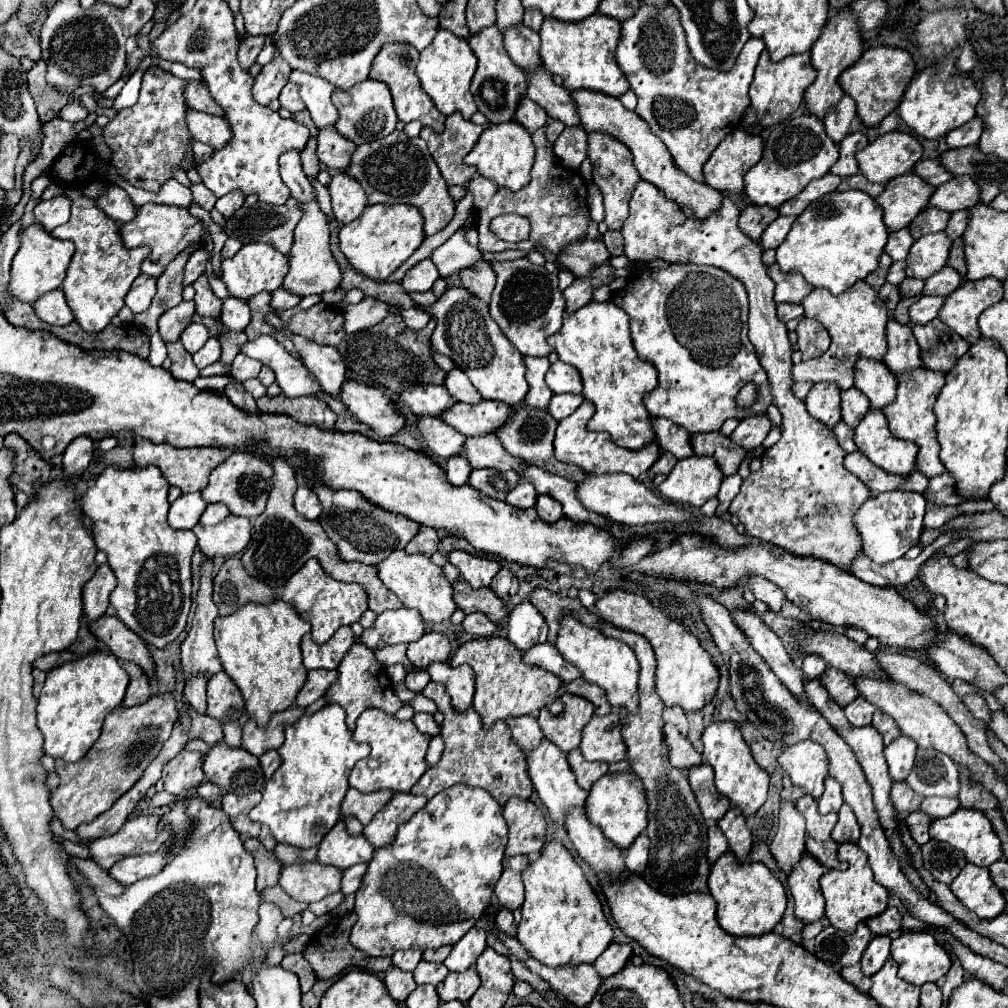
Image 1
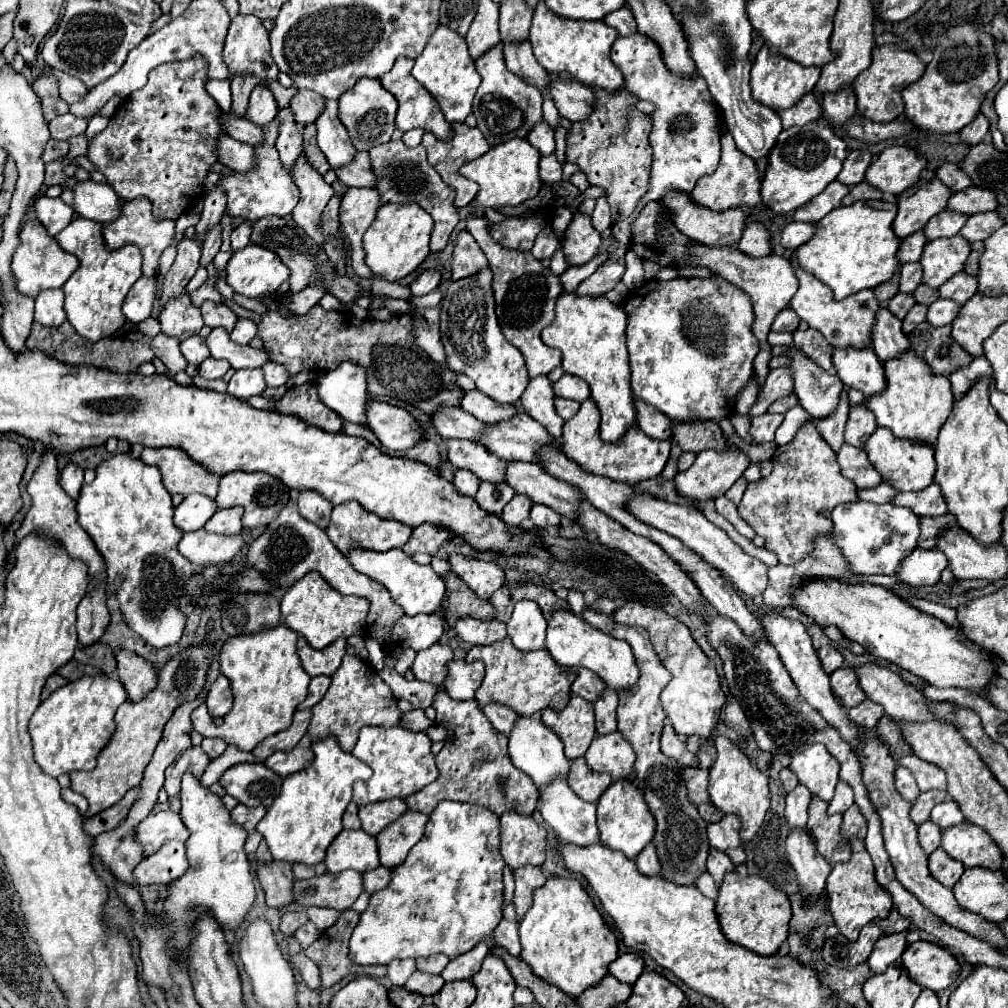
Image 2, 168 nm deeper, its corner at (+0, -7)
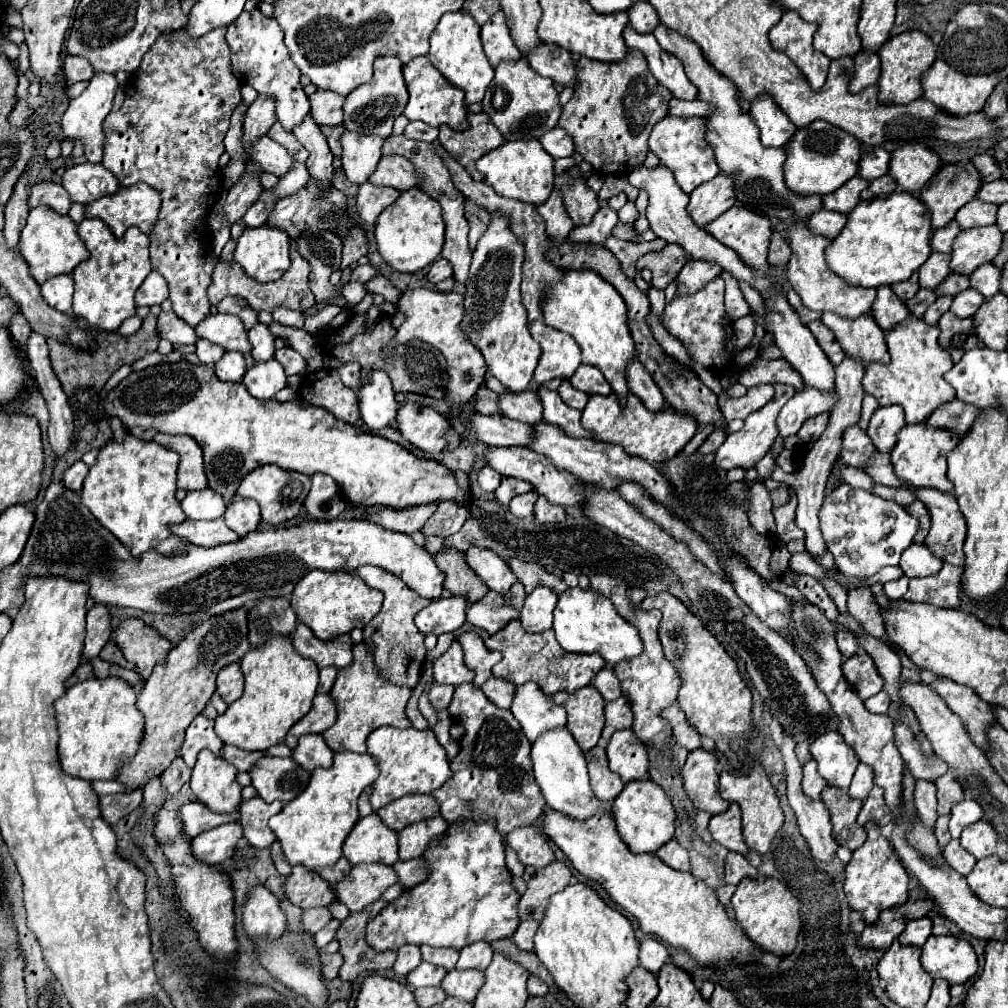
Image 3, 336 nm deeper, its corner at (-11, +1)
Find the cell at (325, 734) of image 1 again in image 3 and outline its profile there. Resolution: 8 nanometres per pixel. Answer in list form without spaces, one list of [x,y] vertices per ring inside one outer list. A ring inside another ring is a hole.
[[[334,753],[334,765],[328,769],[316,769],[312,771],[312,779],[308,783],[308,787],[304,789],[304,793],[300,793],[296,799],[292,799],[292,803],[286,803],[282,807],[280,813],[276,813],[270,819],[270,829],[274,831],[274,835],[278,837],[278,841],[282,843],[282,851],[288,859],[290,865],[304,865],[306,869],[314,871],[326,865],[336,863],[342,857],[342,843],[348,837],[348,833],[352,831],[352,827],[356,825],[358,817],[358,807],[356,801],[360,797],[360,793],[372,785],[376,781],[380,773],[380,767],[376,763],[376,759],[372,759],[372,755],[356,755],[356,753]]]

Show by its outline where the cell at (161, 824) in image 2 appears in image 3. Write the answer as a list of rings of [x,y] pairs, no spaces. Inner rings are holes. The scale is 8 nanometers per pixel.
[[[190,801],[186,805],[182,805],[178,809],[178,817],[182,819],[184,825],[184,835],[196,837],[202,831],[208,831],[212,827],[218,827],[222,823],[230,823],[230,821],[238,821],[238,811],[232,815],[218,815],[208,811],[202,803],[198,801]]]

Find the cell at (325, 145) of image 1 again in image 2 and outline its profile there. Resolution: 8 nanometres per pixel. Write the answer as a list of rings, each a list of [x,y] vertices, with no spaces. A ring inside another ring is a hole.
[[[357,153],[357,159],[353,159],[349,167],[341,167],[341,171],[337,171],[337,177],[347,187],[375,187],[377,183],[377,175],[373,173],[367,153]]]

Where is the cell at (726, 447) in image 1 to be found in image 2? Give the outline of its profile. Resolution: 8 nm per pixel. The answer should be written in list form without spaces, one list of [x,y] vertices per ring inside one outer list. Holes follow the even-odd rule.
[[[713,421],[673,423],[673,441],[681,447],[681,451],[693,453],[701,453],[705,449],[721,451],[725,447],[723,431]]]

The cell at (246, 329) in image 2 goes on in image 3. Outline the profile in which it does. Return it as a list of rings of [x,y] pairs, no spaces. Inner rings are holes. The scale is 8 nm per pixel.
[[[258,323],[256,327],[252,327],[248,331],[250,343],[252,343],[252,359],[254,361],[268,361],[274,357],[274,335],[270,333],[270,329],[262,323]]]

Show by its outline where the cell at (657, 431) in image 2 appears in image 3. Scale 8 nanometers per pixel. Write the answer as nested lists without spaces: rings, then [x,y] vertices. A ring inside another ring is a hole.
[[[634,359],[630,365],[632,367],[628,367],[628,371],[626,371],[630,391],[646,405],[648,411],[652,411],[652,413],[662,411],[666,407],[666,403],[664,403],[664,395],[662,395],[660,387],[656,387],[654,379],[644,371],[644,367],[640,365],[638,359]]]

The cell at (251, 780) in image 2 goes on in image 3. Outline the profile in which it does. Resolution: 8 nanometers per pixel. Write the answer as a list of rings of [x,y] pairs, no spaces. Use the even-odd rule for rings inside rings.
[[[264,757],[256,767],[252,767],[250,777],[252,787],[266,803],[272,803],[276,799],[288,803],[298,797],[310,781],[308,771],[304,771],[292,759],[280,757]]]

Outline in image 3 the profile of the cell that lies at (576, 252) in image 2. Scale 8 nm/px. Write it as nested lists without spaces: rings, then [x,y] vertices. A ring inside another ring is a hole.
[[[562,173],[554,181],[556,189],[562,191],[562,199],[566,205],[566,211],[574,223],[588,225],[596,211],[600,209],[596,193],[584,183],[584,179],[570,181],[568,173]]]

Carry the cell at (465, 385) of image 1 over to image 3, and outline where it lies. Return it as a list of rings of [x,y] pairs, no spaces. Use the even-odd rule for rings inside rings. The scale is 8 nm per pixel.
[[[522,391],[522,393],[502,393],[500,395],[498,413],[504,417],[522,421],[522,423],[538,423],[542,419],[542,405],[536,393]]]

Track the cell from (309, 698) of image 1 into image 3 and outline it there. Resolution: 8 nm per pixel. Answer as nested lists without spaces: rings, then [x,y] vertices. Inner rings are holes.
[[[324,667],[320,669],[320,685],[318,685],[318,691],[320,693],[330,693],[334,681],[336,681],[336,675],[338,675],[338,669],[336,667]]]

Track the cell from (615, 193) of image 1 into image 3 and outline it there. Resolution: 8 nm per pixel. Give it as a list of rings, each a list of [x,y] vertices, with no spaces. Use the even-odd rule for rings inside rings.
[[[628,51],[624,61],[618,63],[600,63],[582,57],[576,63],[578,73],[578,89],[574,91],[574,97],[562,107],[562,115],[558,125],[570,133],[574,139],[576,151],[588,161],[598,173],[616,173],[616,167],[634,171],[640,167],[648,155],[648,135],[652,133],[652,127],[668,115],[668,99],[672,93],[666,87],[660,87],[660,83],[652,77],[648,71],[648,65],[644,61],[644,55],[638,51]]]

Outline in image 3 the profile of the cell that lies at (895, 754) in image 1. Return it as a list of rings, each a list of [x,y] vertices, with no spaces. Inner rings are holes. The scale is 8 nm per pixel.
[[[916,779],[916,787],[914,787],[914,805],[916,811],[922,819],[924,825],[934,827],[934,821],[938,819],[936,815],[936,787],[930,781],[924,779]]]

